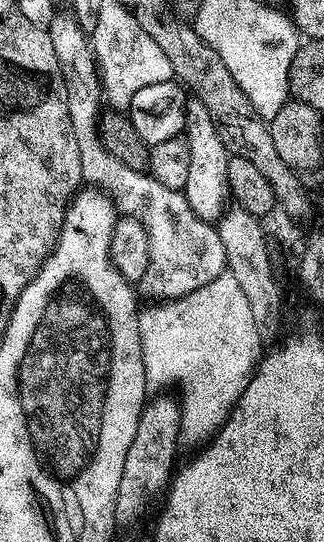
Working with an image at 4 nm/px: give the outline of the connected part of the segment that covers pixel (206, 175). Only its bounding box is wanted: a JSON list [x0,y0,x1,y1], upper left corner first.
[183,98,231,222]

